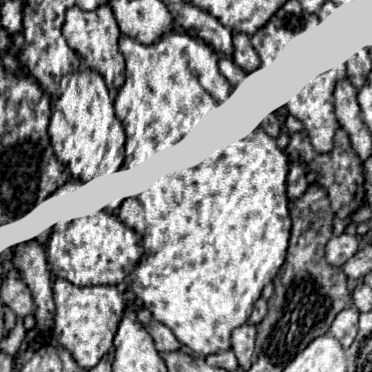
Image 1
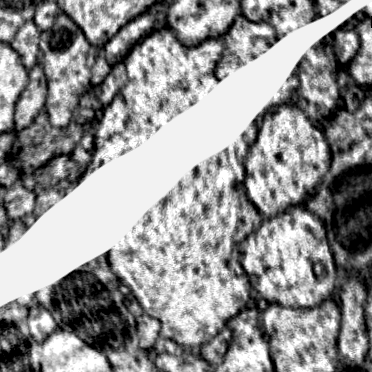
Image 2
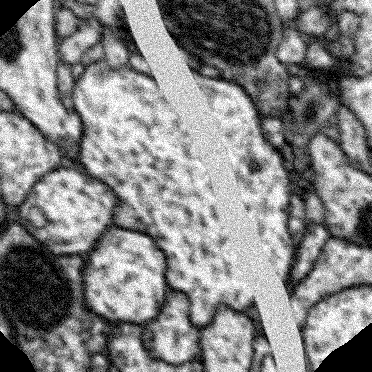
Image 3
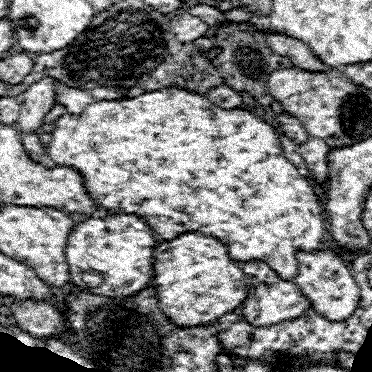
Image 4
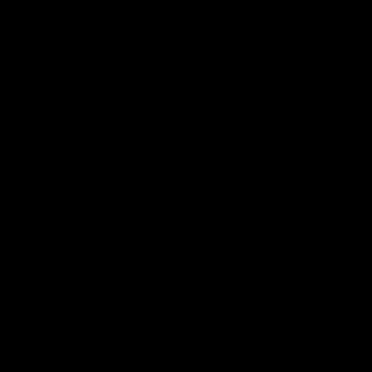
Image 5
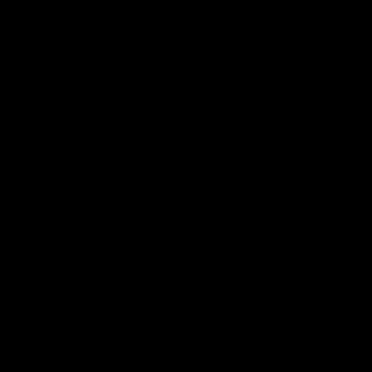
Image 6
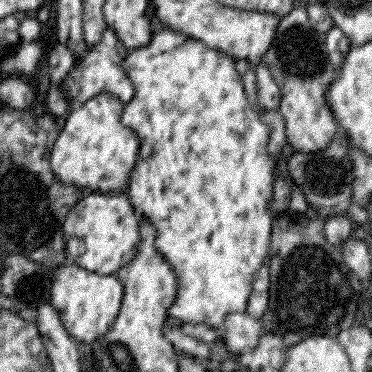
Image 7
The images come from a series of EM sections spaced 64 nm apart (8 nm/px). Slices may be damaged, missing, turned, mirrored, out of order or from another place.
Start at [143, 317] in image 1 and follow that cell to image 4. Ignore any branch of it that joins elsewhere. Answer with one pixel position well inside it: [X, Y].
[33, 149]

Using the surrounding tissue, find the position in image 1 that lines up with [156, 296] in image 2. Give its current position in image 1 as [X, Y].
[235, 297]

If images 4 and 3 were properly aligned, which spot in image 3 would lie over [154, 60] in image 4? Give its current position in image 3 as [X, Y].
[251, 57]

